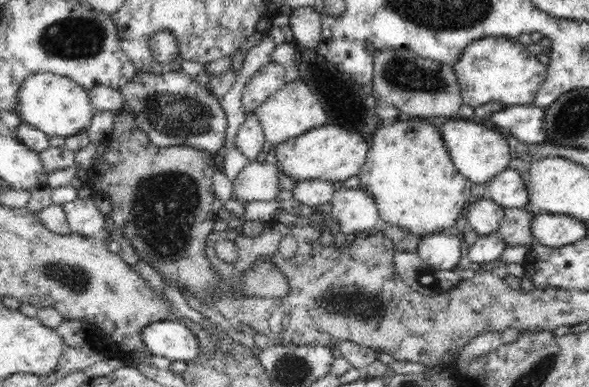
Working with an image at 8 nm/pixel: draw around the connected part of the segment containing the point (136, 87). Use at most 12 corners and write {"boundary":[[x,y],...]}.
{"boundary":[[142,71],[119,92],[159,147],[213,157],[227,120],[208,84]]}

